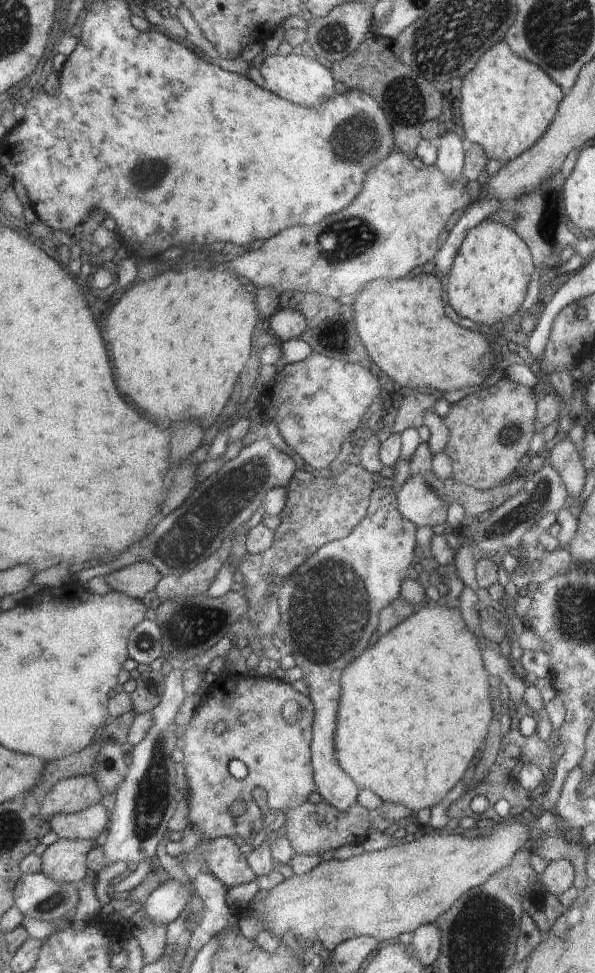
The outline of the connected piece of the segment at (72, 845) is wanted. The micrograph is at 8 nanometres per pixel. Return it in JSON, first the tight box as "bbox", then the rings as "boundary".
{"bbox":[42,838,102,882],"boundary":[[[60,838],[48,846],[42,855],[46,876],[56,882],[81,882],[90,875],[88,856],[102,840],[80,840]]]}

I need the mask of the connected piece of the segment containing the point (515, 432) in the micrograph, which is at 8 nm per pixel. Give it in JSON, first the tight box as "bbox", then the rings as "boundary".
{"bbox":[442,376,536,490],"boundary":[[[504,376],[490,388],[478,390],[474,394],[454,402],[448,410],[448,414],[443,418],[446,428],[448,428],[448,442],[442,450],[452,462],[451,476],[456,482],[482,490],[493,490],[498,488],[518,466],[518,460],[526,454],[530,440],[534,440],[534,410],[536,400],[532,388],[524,388],[522,384]]]}

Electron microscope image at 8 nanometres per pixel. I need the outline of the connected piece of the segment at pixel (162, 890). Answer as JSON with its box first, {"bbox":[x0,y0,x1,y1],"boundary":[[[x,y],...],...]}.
{"bbox":[144,878,190,926],"boundary":[[[170,878],[149,896],[144,904],[145,912],[154,922],[169,926],[183,916],[190,900],[189,890],[178,880]]]}

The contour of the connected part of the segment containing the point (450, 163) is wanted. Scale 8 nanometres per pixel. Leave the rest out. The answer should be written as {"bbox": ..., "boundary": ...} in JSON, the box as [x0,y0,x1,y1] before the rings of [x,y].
{"bbox":[435,132,468,178],"boundary":[[[446,132],[437,141],[438,160],[435,162],[438,170],[448,178],[460,178],[464,166],[465,152],[468,149],[466,139],[460,138],[456,132]]]}

